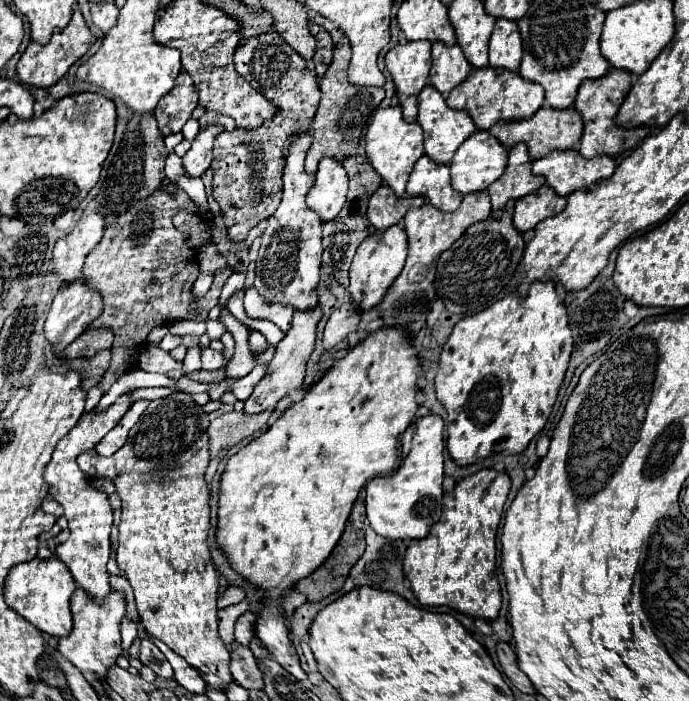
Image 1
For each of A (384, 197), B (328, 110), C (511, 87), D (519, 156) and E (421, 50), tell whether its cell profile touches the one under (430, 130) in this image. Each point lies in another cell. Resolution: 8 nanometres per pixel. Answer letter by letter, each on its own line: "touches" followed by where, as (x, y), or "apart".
A: apart
B: apart
C: touches (461, 109)
D: apart
E: touches (417, 101)

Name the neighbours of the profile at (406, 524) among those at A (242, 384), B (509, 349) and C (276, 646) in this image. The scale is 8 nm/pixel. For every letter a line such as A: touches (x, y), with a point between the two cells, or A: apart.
A: apart
B: touches (444, 434)
C: touches (382, 476)

